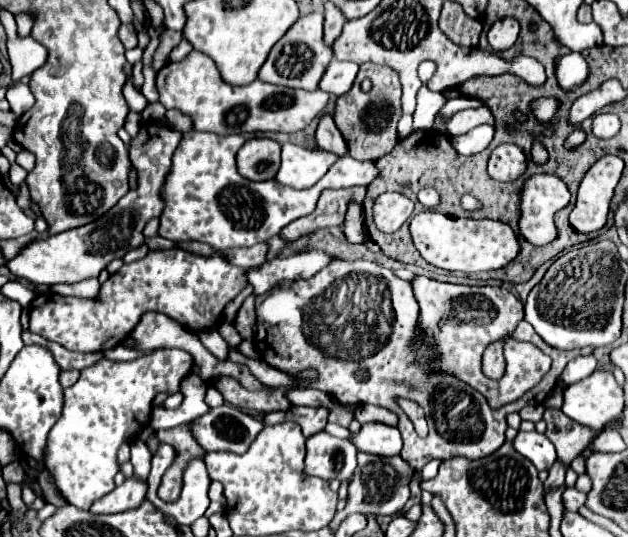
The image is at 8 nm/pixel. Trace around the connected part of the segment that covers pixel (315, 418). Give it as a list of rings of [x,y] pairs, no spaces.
[[[291,406],[287,412],[267,412],[263,416],[263,424],[279,424],[279,422],[285,422],[285,420],[291,420],[291,422],[297,422],[301,426],[301,432],[305,438],[321,432],[327,424],[327,416],[329,416],[329,410],[319,406],[319,408],[311,408],[311,406]]]

